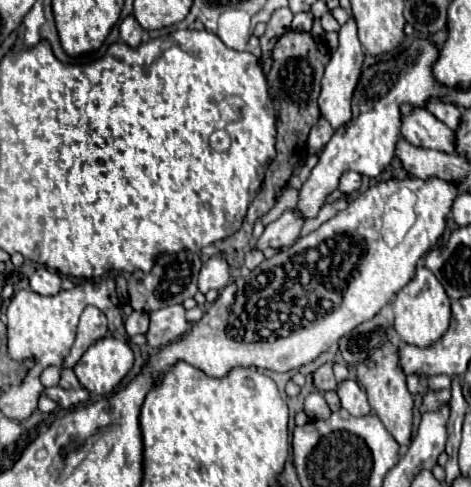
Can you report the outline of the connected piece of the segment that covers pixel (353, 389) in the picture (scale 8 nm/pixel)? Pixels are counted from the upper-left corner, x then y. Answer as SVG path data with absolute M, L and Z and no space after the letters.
M347 378L343 382L337 384L337 396L341 400L341 406L353 414L353 416L365 416L369 414L369 402L367 402L367 394L363 388L359 388L359 384L353 378Z

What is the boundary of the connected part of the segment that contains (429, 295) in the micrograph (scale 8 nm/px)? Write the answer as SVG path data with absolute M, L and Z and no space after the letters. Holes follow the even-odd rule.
M419 262L417 270L415 270L415 278L397 294L397 298L393 300L393 314L395 314L395 332L399 334L399 338L405 344L415 344L419 348L427 348L431 344L435 344L435 340L439 340L439 336L443 336L443 332L447 332L449 328L449 320L451 320L451 308L449 308L449 298L443 290L443 286L439 284L439 280L423 266L423 262ZM429 284L429 290L423 292L421 288Z

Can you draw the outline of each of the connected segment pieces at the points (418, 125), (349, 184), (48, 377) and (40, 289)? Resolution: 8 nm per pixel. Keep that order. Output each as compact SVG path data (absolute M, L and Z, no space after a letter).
M405 104L403 108L403 138L409 144L453 154L455 152L455 132L449 130L441 120L437 120L425 108L413 108Z
M345 172L339 180L339 190L343 194L353 194L359 190L359 186L361 186L361 176L357 172Z
M51 366L51 368L47 368L43 374L41 374L41 384L43 386L57 386L57 382L59 382L59 368L55 368L55 366Z
M39 268L29 280L31 280L31 290L35 290L41 296L53 296L61 290L59 274L49 272L47 268Z

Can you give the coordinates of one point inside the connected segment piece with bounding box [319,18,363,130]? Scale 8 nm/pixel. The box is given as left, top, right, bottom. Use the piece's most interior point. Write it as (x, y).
(341, 75)

